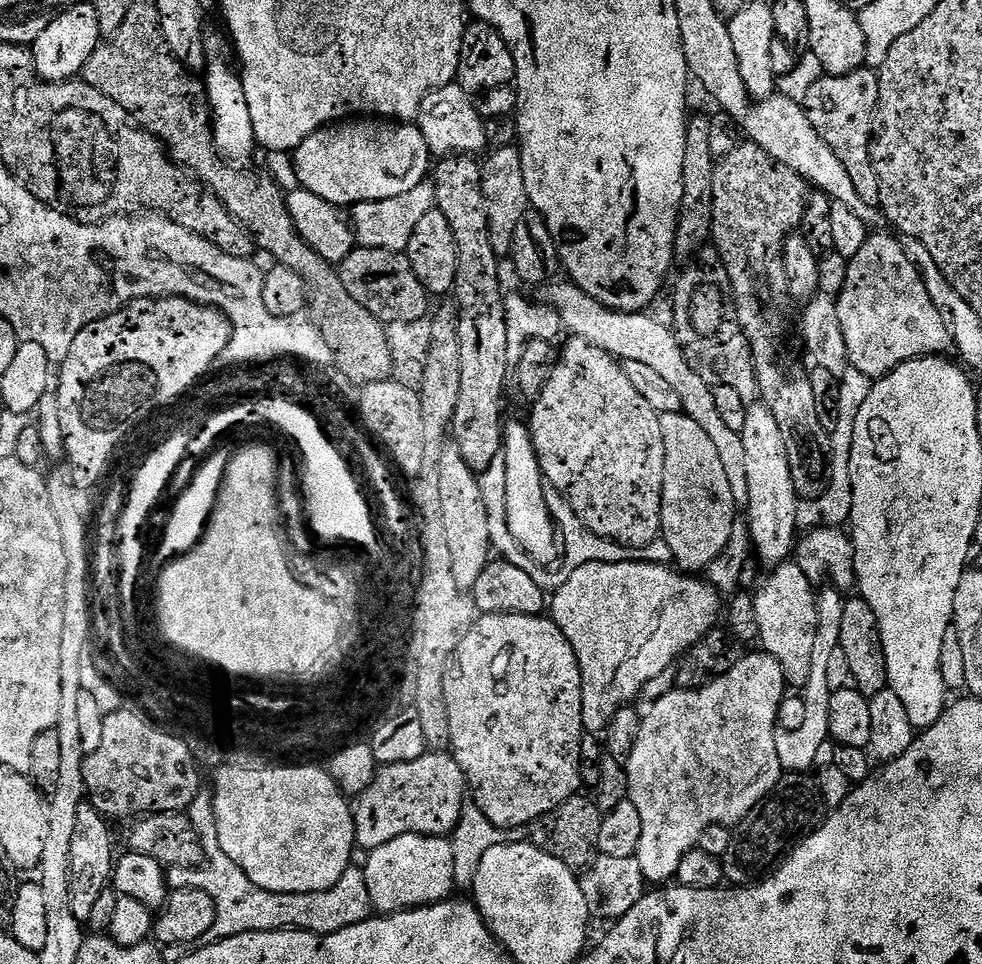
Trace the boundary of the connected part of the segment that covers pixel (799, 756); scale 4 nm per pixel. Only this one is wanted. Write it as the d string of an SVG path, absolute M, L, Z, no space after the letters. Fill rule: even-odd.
M828 586L817 595L816 606L818 610L818 632L816 653L813 655L813 664L810 666L810 678L804 683L802 695L806 702L806 718L798 730L786 730L780 728L776 734L776 745L778 746L778 758L780 767L785 773L799 772L808 774L813 771L816 746L814 742L825 739L830 730L830 681L828 681L828 663L830 654L840 646L840 635L842 634L842 610L845 599L839 589Z

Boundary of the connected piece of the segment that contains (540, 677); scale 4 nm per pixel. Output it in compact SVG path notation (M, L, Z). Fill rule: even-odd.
M522 614L481 615L466 638L452 654L452 659L445 670L446 711L450 713L450 755L458 762L471 799L489 816L492 823L501 830L513 830L524 824L535 824L558 806L562 806L571 796L581 791L580 739L586 736L582 722L582 670L574 654L574 646L562 634L562 630L547 615L523 616Z

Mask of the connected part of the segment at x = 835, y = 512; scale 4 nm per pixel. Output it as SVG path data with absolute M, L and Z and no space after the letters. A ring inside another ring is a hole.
M849 367L840 382L840 401L838 410L838 426L832 433L832 481L828 489L818 498L805 500L798 510L798 525L804 530L815 530L821 526L844 526L849 523L852 515L852 479L850 478L850 450L854 422L858 418L858 410L862 410L862 402L870 398L870 390L874 383L873 377L862 374L854 367Z

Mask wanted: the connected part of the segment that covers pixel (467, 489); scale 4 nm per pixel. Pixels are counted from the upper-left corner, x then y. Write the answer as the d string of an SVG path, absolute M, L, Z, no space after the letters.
M455 446L446 448L442 462L442 513L455 581L461 590L470 590L474 582L478 582L478 574L482 574L488 565L492 552L490 518L486 514L486 502L482 498L477 473L472 471Z

